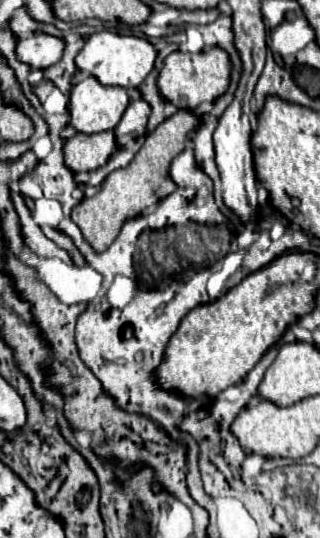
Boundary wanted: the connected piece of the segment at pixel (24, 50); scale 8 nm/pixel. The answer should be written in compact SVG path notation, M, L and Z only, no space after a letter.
M36 35L32 39L18 41L16 53L18 59L28 63L32 69L46 69L50 65L56 65L64 55L64 39L54 35Z

